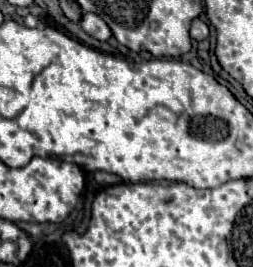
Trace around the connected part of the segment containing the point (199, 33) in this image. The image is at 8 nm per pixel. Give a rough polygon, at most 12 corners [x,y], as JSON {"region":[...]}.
{"region":[[199,18],[191,24],[191,38],[207,40],[209,27]]}

